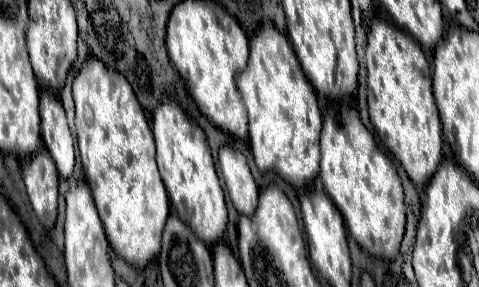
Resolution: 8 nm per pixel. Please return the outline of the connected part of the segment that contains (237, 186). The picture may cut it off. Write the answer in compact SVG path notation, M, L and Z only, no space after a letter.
M222 146L218 162L234 208L240 214L252 216L258 206L258 186L246 164L246 158L238 150L230 146Z

